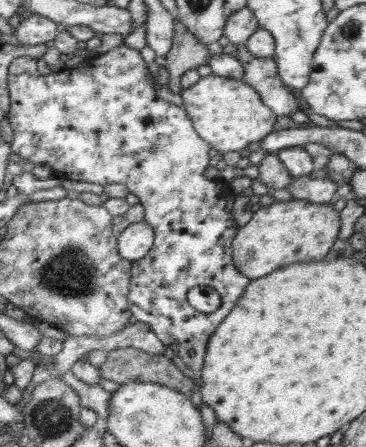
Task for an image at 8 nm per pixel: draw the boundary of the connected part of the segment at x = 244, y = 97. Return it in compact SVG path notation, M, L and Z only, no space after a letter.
M211 73L200 77L188 88L182 88L183 109L189 114L197 134L219 153L239 151L250 143L261 141L277 123L277 116L260 95L242 79L236 80Z

